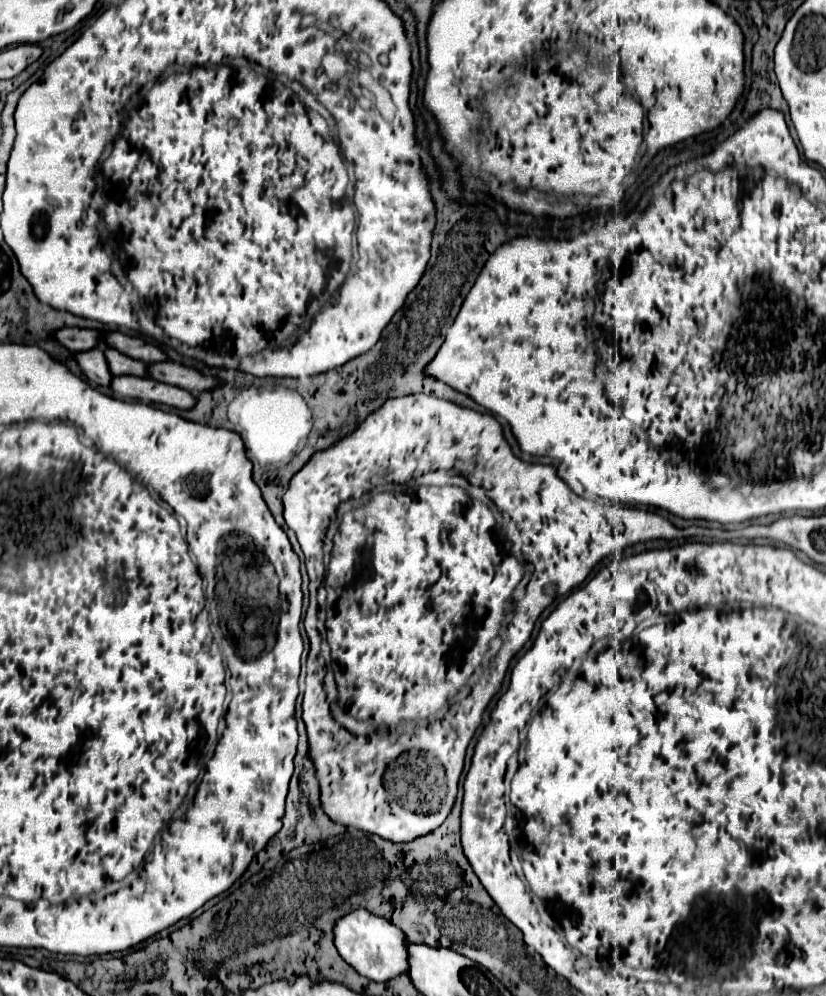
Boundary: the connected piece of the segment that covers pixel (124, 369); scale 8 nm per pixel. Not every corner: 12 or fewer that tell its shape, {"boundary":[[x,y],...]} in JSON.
{"boundary":[[114,348],[104,354],[114,376],[148,376],[148,366]]}

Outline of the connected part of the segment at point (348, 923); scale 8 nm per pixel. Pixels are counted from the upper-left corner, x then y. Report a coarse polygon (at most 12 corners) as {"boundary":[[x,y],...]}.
{"boundary":[[358,908],[334,924],[334,946],[356,972],[408,972],[392,922]]}

